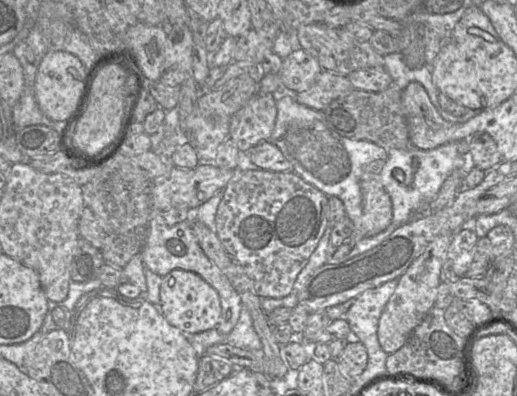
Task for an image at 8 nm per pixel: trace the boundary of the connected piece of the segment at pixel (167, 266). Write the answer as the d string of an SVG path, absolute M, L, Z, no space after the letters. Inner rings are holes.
M153 211L148 226L148 236L141 250L141 259L153 273L164 277L175 269L194 272L202 277L218 293L221 305L221 316L216 329L227 336L238 322L243 304L237 291L226 275L210 260L200 247L189 221L176 225L166 224L162 211Z

